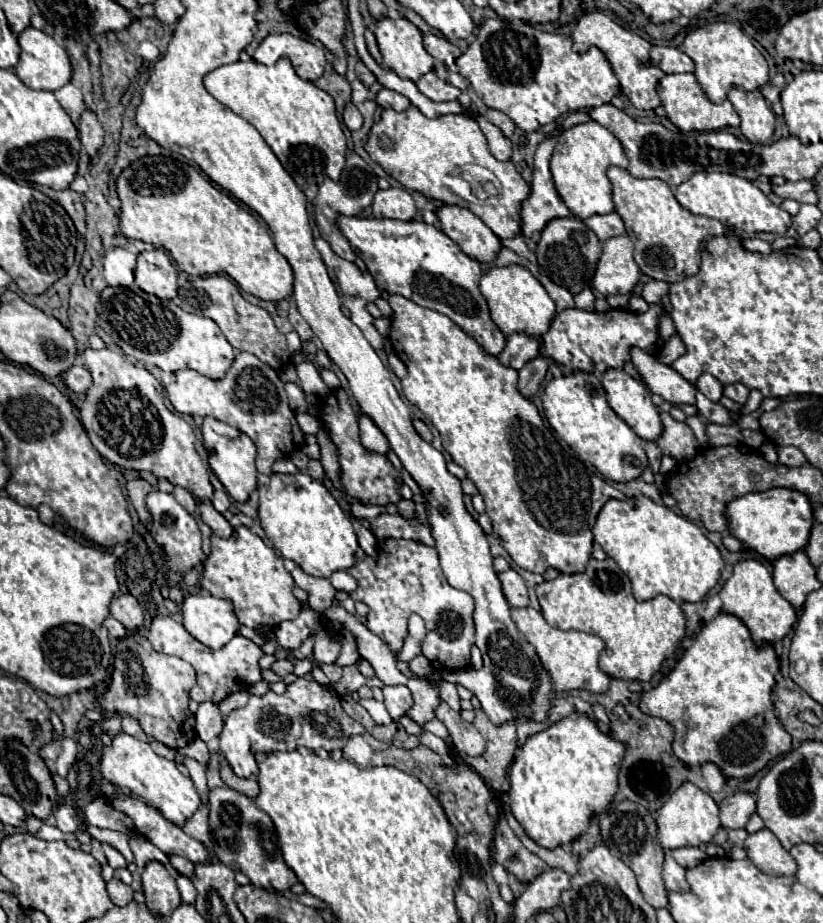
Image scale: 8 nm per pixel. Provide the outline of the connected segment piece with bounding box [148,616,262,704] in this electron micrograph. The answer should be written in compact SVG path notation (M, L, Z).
M164 616L164 618L152 620L152 626L148 630L148 640L156 652L178 656L178 658L192 664L192 668L196 670L196 686L190 690L190 698L196 700L198 704L206 702L206 700L218 704L226 696L230 696L232 692L244 690L262 678L260 668L258 668L258 660L262 658L262 650L252 640L248 640L240 634L236 634L224 648L210 650L202 642L198 642L182 624L178 624L170 616Z

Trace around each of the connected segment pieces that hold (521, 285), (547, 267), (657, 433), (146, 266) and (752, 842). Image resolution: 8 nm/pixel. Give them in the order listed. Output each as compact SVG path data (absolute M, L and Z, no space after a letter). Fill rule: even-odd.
M506 266L506 268L490 268L490 272L486 272L480 280L480 292L488 302L490 308L490 316L494 320L494 324L506 334L526 334L530 338L540 338L554 314L554 302L552 298L546 294L544 286L522 266Z
M556 218L548 222L548 226L542 230L536 256L540 270L548 274L552 282L568 288L572 294L578 294L582 288L588 288L592 284L592 274L600 258L600 240L580 218Z
M606 370L602 386L608 396L610 408L644 440L656 442L662 436L660 412L652 402L650 390L636 378L622 370Z
M162 248L144 250L138 254L138 264L134 270L136 284L162 300L170 300L178 292L176 268L170 262L170 256Z
M762 828L750 834L744 842L744 850L748 858L770 876L792 876L796 874L796 862L788 850L780 846L780 840L768 830Z

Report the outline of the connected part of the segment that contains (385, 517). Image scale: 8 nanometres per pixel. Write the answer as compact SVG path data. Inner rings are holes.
M380 514L380 518L376 518L376 522L372 522L372 526L368 526L368 522L360 520L366 528L370 528L374 532L376 538L408 538L408 540L416 540L422 542L426 546L434 547L435 540L428 530L426 524L420 524L414 518L404 518L400 514Z

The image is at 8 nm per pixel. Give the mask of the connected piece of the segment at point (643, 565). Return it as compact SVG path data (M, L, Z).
M648 496L608 500L598 514L592 534L604 552L616 560L630 578L638 602L658 594L670 596L676 602L700 602L706 592L716 586L720 570L724 568L718 548L694 522L672 508L656 504Z

